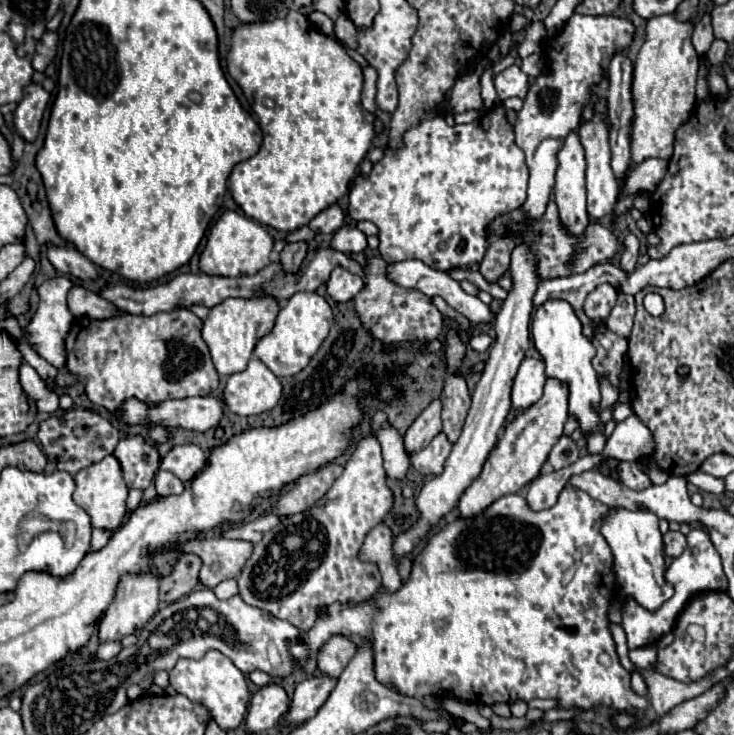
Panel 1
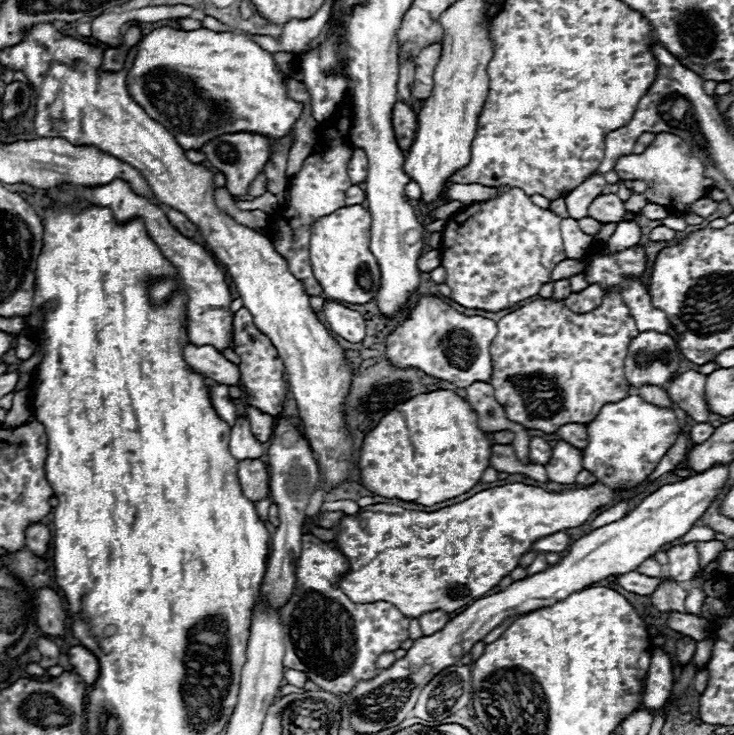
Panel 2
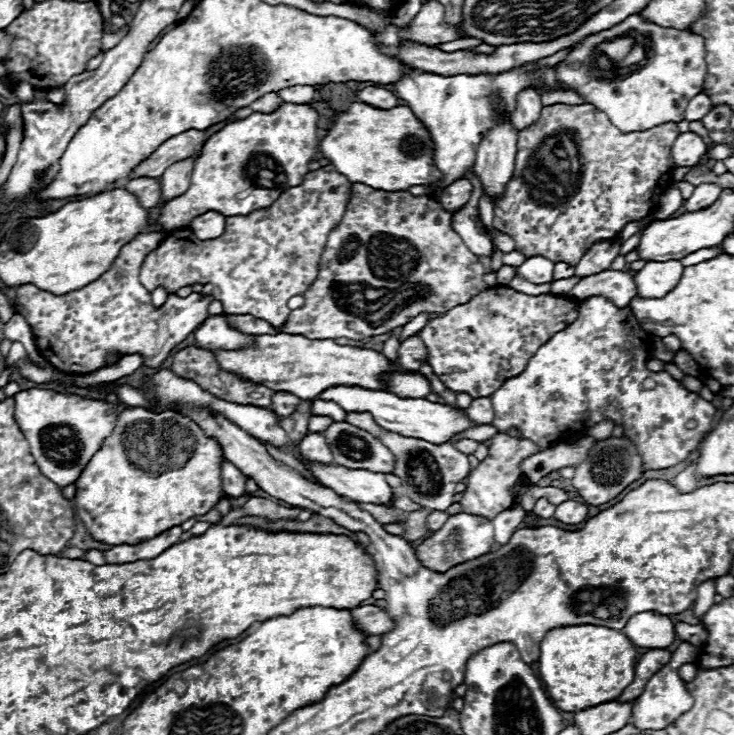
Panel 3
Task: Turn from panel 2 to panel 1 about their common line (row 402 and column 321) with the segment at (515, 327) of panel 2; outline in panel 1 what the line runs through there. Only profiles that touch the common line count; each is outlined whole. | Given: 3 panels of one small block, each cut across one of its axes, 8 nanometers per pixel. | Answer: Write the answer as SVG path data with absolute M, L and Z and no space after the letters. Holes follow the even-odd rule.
M370 436L360 440L344 474L316 506L286 516L254 546L252 556L238 576L240 596L248 604L288 620L302 632L314 626L318 608L326 608L336 600L368 600L382 586L380 570L376 564L360 562L356 554L364 536L388 516L392 516L392 492L386 486L382 450L378 440Z

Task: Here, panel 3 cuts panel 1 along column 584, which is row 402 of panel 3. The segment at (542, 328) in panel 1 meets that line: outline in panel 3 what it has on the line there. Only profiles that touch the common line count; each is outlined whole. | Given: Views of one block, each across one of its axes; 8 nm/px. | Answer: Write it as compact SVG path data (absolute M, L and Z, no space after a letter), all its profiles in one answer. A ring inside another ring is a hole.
M332 386L320 394L320 400L334 400L346 412L370 412L376 424L384 426L386 430L400 432L412 438L420 438L430 444L444 444L454 434L460 434L466 428L478 426L466 416L464 410L452 408L450 404L436 404L424 398L398 398L396 394L386 392L386 390L366 390L360 386Z

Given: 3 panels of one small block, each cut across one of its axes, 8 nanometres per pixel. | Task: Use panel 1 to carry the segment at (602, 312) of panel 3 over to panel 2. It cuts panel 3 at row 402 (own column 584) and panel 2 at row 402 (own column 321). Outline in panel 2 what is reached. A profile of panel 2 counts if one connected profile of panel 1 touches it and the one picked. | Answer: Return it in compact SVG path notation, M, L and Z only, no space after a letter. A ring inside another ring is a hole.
M628 396L626 400L620 402L612 402L606 404L600 414L596 416L596 420L592 420L586 426L588 432L588 446L582 452L582 466L590 472L596 474L598 480L604 480L608 486L616 486L616 488L624 488L624 490L632 490L638 482L642 482L644 478L648 478L652 474L652 470L656 468L656 464L662 460L662 456L674 446L676 442L676 434L680 432L680 422L674 414L674 410L670 408L662 408L662 406L654 406L644 402L640 396ZM606 470L614 470L612 476L606 476Z

